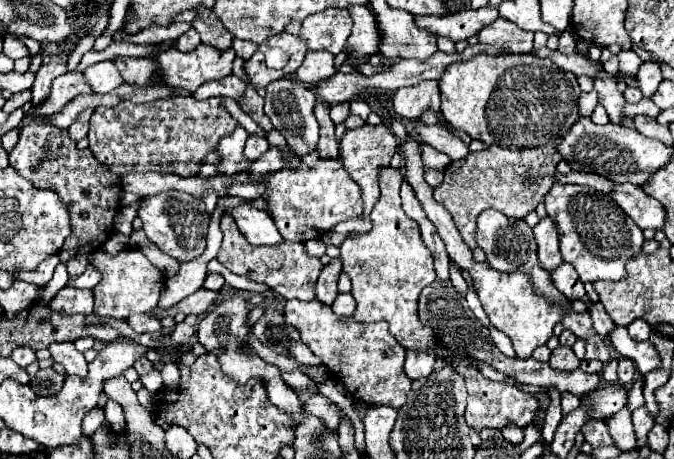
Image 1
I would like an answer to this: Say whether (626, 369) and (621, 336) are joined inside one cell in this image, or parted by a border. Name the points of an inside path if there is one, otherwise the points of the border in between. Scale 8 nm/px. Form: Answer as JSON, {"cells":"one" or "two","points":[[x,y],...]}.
{"cells":"two","points":[[618,356],[632,359],[632,361],[636,364],[637,372],[639,375]]}

